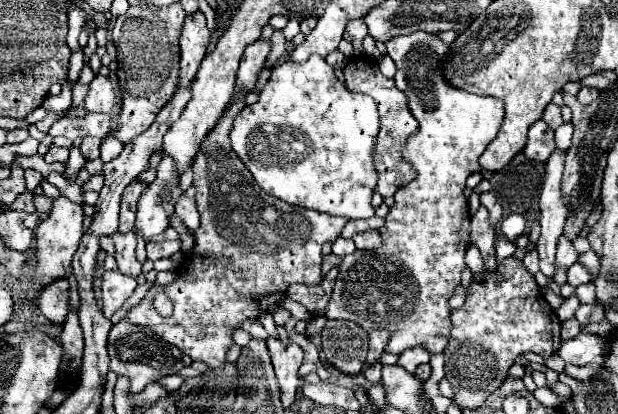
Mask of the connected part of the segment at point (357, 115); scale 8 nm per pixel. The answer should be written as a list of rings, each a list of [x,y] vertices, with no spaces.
[[[311,56],[299,64],[285,60],[271,70],[271,78],[265,84],[259,100],[245,106],[235,118],[231,130],[231,148],[245,162],[257,184],[271,196],[319,212],[345,218],[373,218],[375,208],[371,206],[371,194],[377,184],[377,168],[373,162],[373,150],[379,134],[377,104],[371,96],[355,94],[347,90],[333,74],[333,66],[323,56]]]

